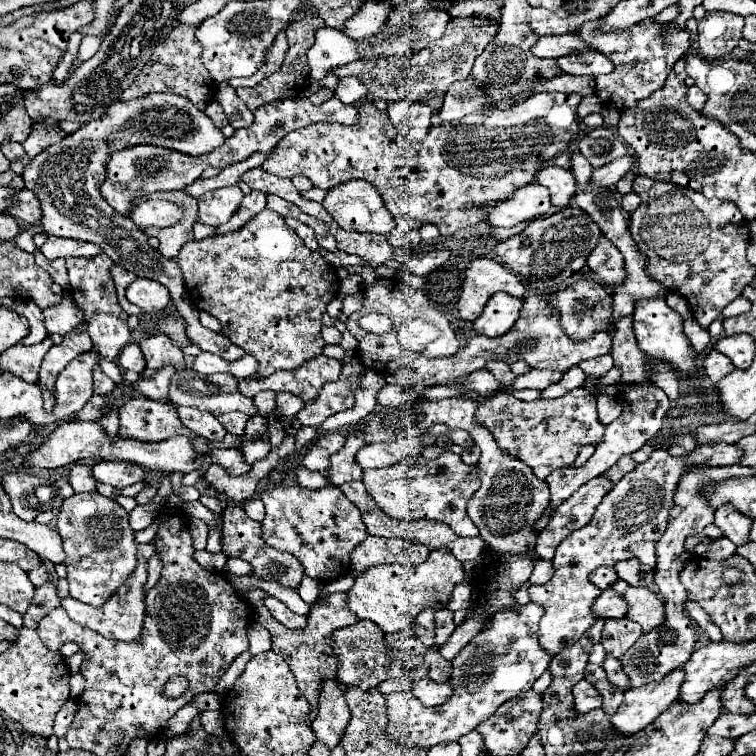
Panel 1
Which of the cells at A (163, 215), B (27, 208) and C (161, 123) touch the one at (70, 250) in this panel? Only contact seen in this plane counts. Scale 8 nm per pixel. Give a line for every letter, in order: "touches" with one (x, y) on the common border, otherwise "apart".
A: apart
B: apart
C: touches (77, 239)

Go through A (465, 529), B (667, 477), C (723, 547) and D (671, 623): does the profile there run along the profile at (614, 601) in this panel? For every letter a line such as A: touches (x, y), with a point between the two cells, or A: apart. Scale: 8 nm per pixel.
A: apart
B: touches (594, 603)
C: apart
D: apart

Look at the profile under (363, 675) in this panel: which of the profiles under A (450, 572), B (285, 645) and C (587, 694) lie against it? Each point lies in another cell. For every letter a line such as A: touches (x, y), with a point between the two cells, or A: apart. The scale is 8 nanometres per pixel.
A: touches (376, 624)
B: touches (334, 650)
C: apart

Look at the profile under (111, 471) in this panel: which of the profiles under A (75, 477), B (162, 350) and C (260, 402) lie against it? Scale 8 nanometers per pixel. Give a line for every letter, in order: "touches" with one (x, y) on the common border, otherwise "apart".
A: touches (93, 476)
B: apart
C: apart

